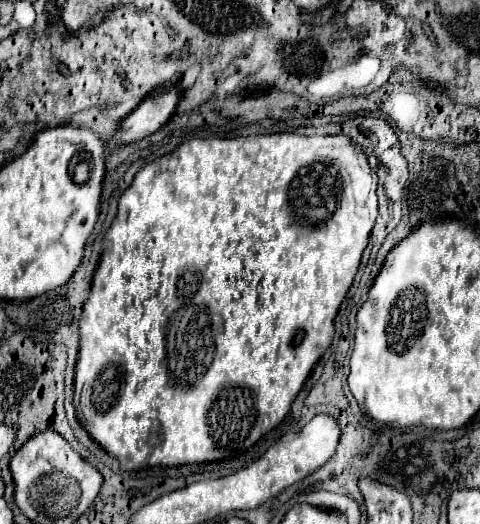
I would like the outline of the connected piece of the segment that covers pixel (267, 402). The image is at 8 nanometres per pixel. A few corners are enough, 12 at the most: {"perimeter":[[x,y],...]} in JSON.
{"perimeter":[[348,137],[190,139],[122,193],[74,407],[236,457],[334,339]]}

